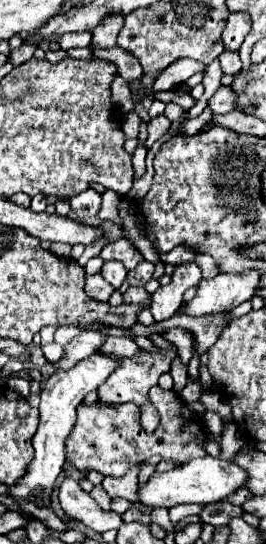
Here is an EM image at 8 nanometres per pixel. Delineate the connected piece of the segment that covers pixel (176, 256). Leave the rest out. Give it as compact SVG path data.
M184 246L176 247L175 249L167 253L159 253L159 251L157 252L159 254L159 258L163 263L172 264L174 266L184 263L186 261L187 262L194 261L196 255L194 252L189 250L187 250L186 253Z

